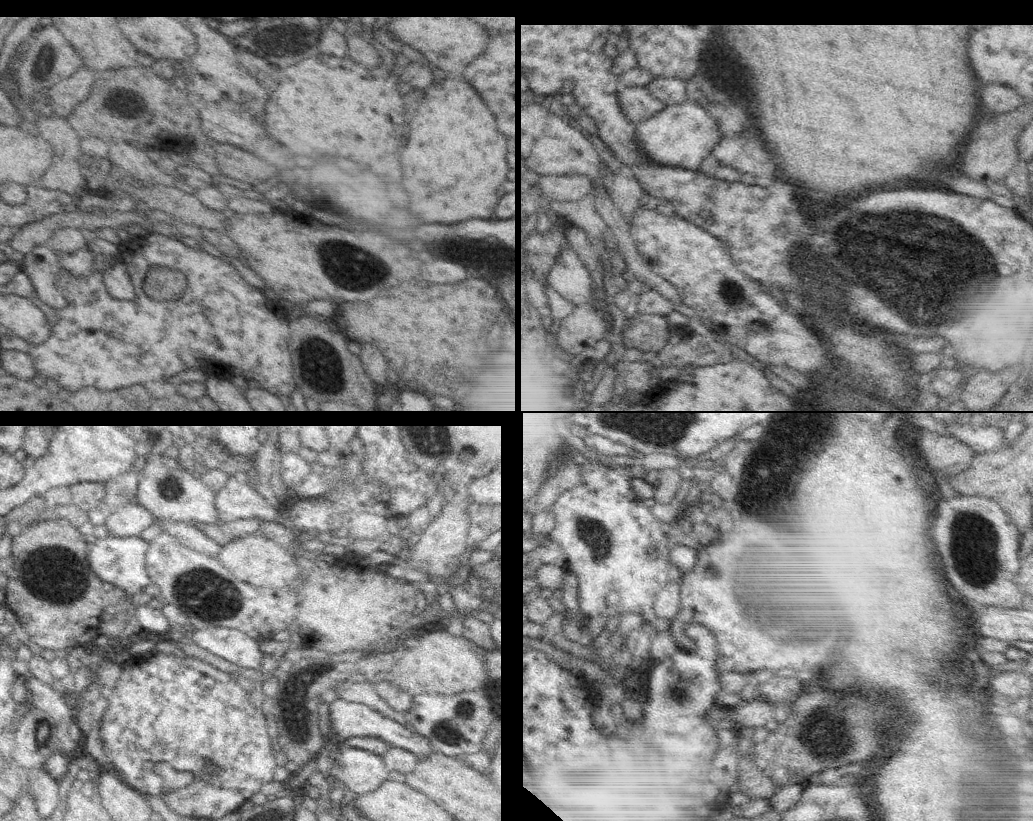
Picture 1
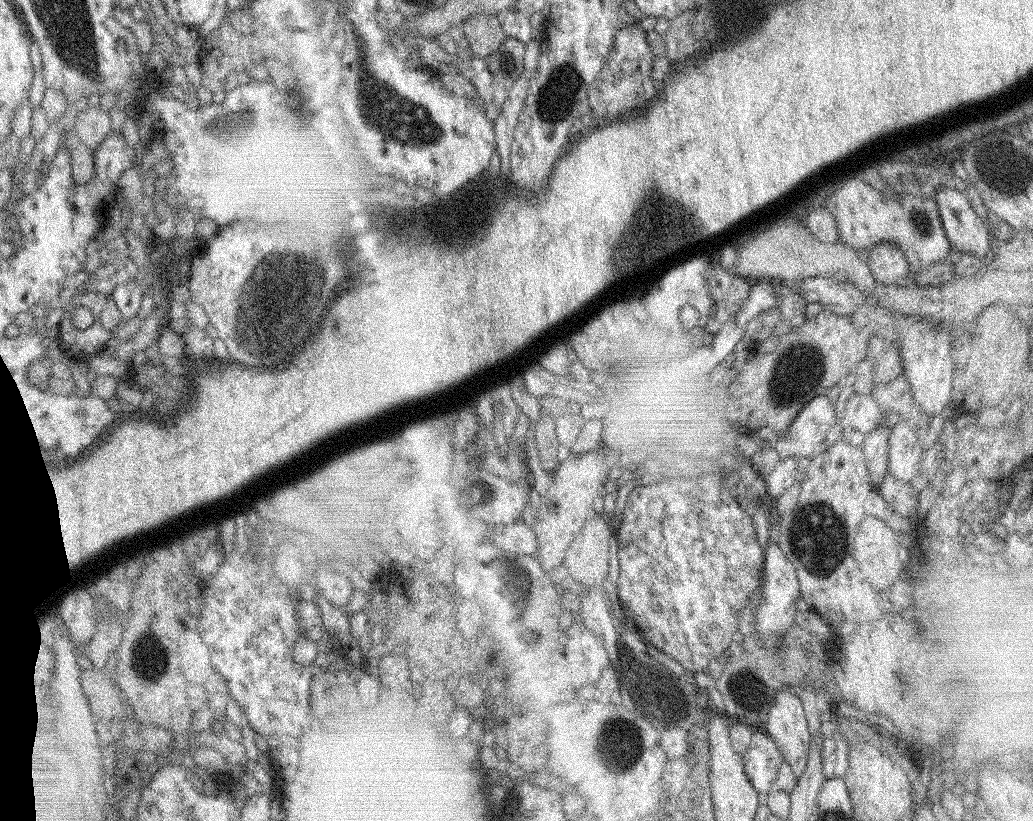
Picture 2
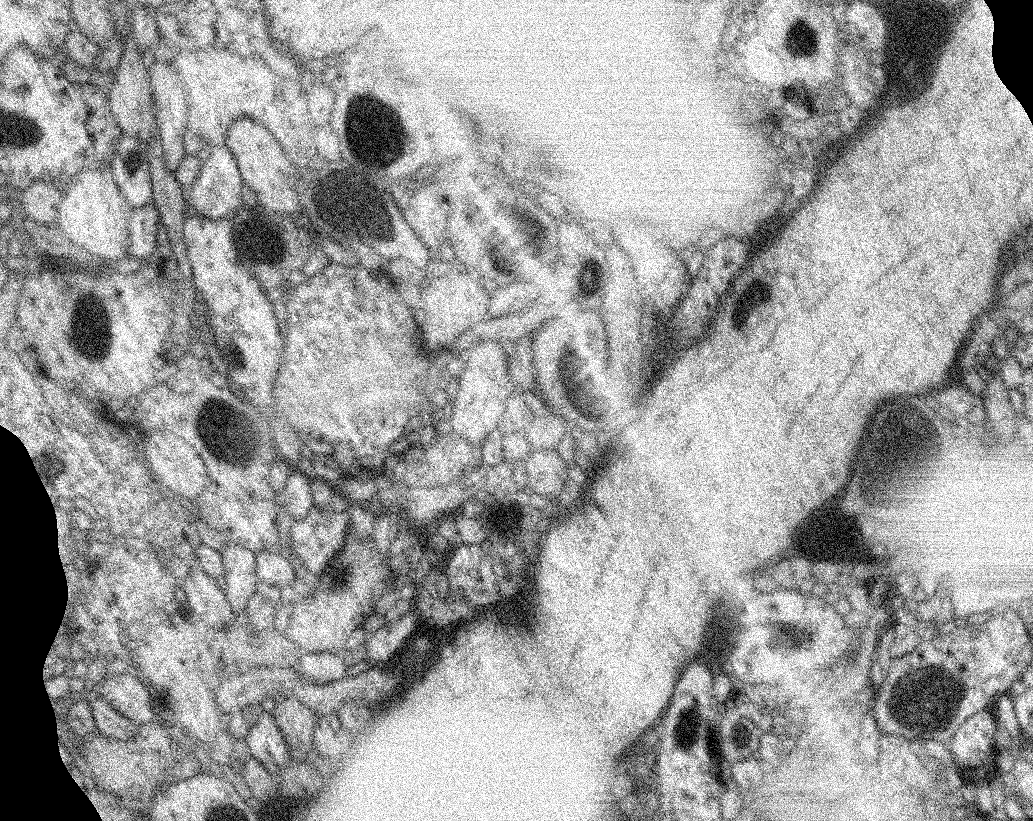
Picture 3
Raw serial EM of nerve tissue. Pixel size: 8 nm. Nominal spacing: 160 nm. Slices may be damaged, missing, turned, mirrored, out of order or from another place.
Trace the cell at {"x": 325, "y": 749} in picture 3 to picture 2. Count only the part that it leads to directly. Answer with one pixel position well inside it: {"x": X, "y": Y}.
{"x": 864, "y": 217}

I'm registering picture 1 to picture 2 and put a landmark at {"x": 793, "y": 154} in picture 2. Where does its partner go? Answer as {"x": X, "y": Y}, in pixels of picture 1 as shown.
{"x": 869, "y": 94}

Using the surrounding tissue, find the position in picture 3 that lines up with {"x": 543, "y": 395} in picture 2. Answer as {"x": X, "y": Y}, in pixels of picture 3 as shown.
{"x": 549, "y": 438}

